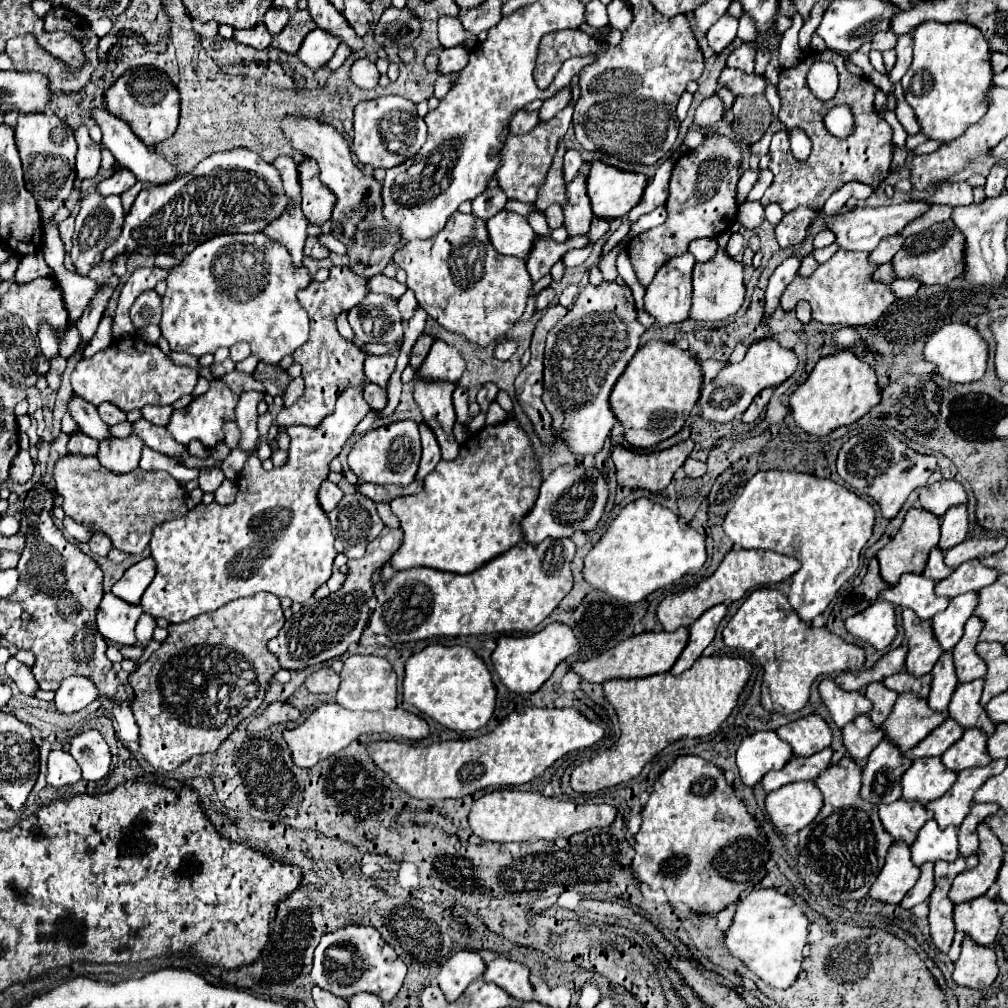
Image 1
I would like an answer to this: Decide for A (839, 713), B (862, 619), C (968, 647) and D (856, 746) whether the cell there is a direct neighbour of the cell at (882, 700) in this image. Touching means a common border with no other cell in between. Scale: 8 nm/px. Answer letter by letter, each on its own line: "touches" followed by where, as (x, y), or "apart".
A: touches (870, 700)
B: apart
C: apart
D: touches (872, 721)

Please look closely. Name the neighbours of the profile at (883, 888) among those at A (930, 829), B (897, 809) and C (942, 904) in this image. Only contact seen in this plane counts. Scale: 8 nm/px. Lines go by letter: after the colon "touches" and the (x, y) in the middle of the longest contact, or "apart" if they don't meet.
A: touches (911, 858)
B: touches (902, 841)
C: apart

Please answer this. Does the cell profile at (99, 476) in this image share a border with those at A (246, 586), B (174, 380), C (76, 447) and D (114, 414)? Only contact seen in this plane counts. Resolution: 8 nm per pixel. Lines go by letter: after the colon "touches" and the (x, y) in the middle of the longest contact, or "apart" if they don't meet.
A: touches (162, 523)
B: apart
C: touches (81, 454)
D: apart

